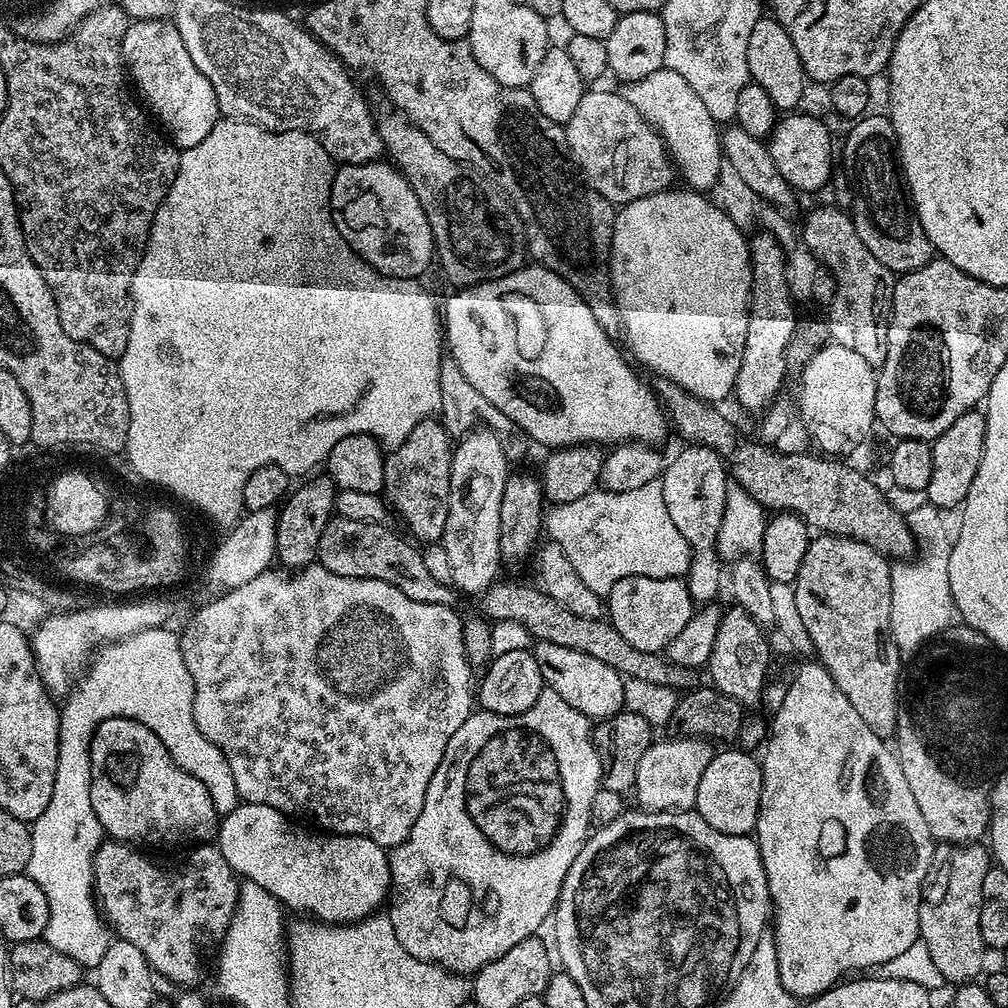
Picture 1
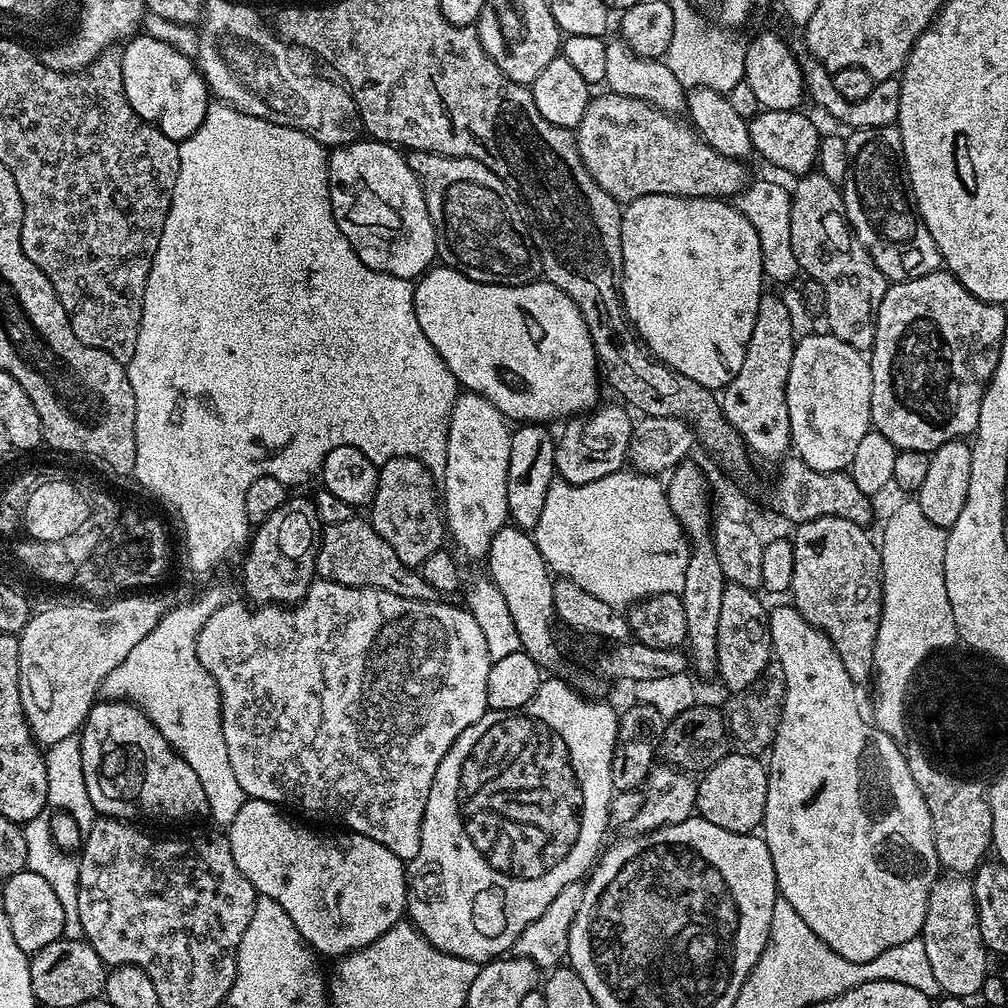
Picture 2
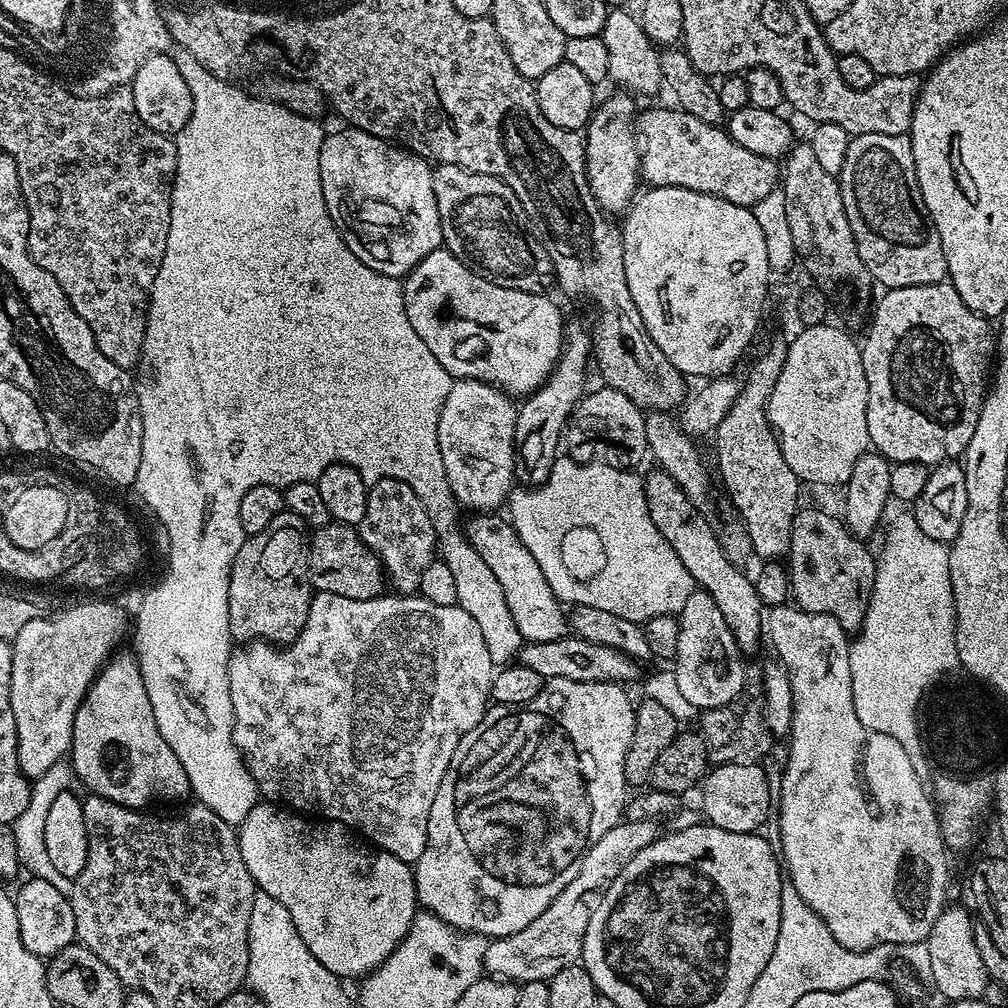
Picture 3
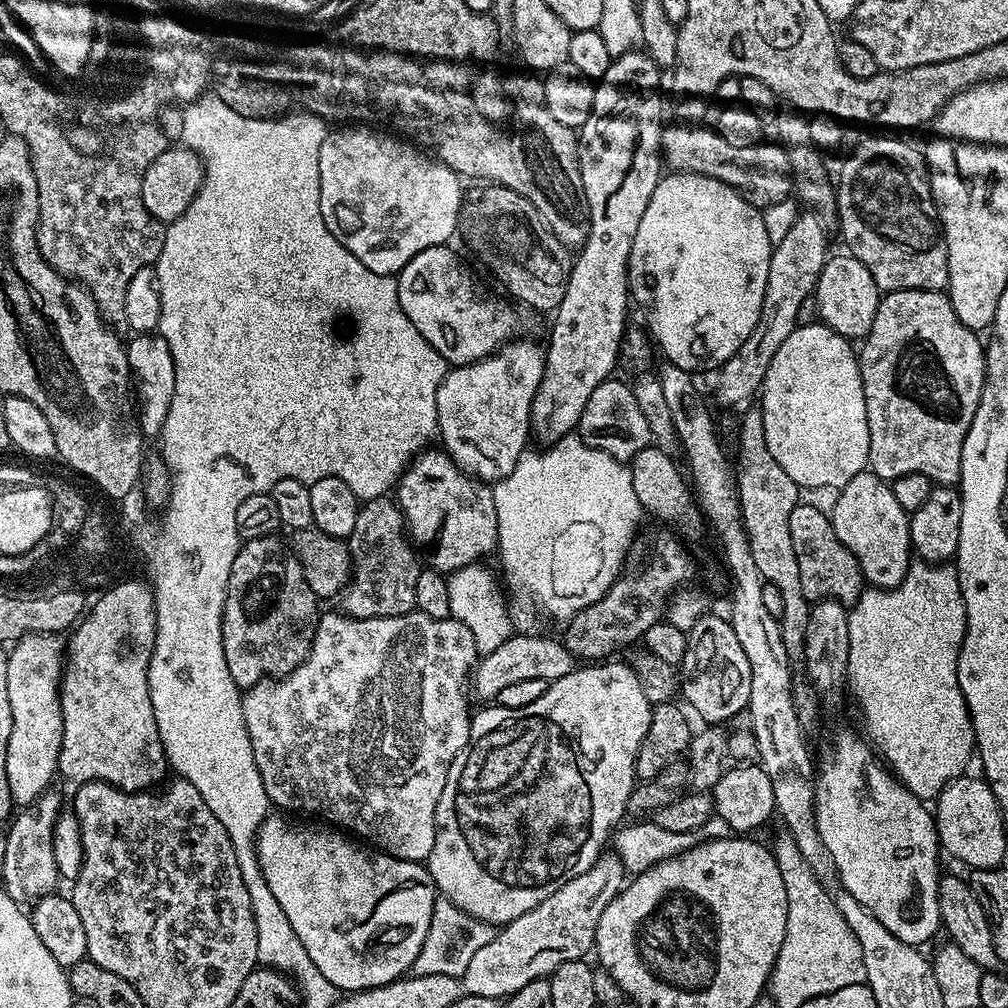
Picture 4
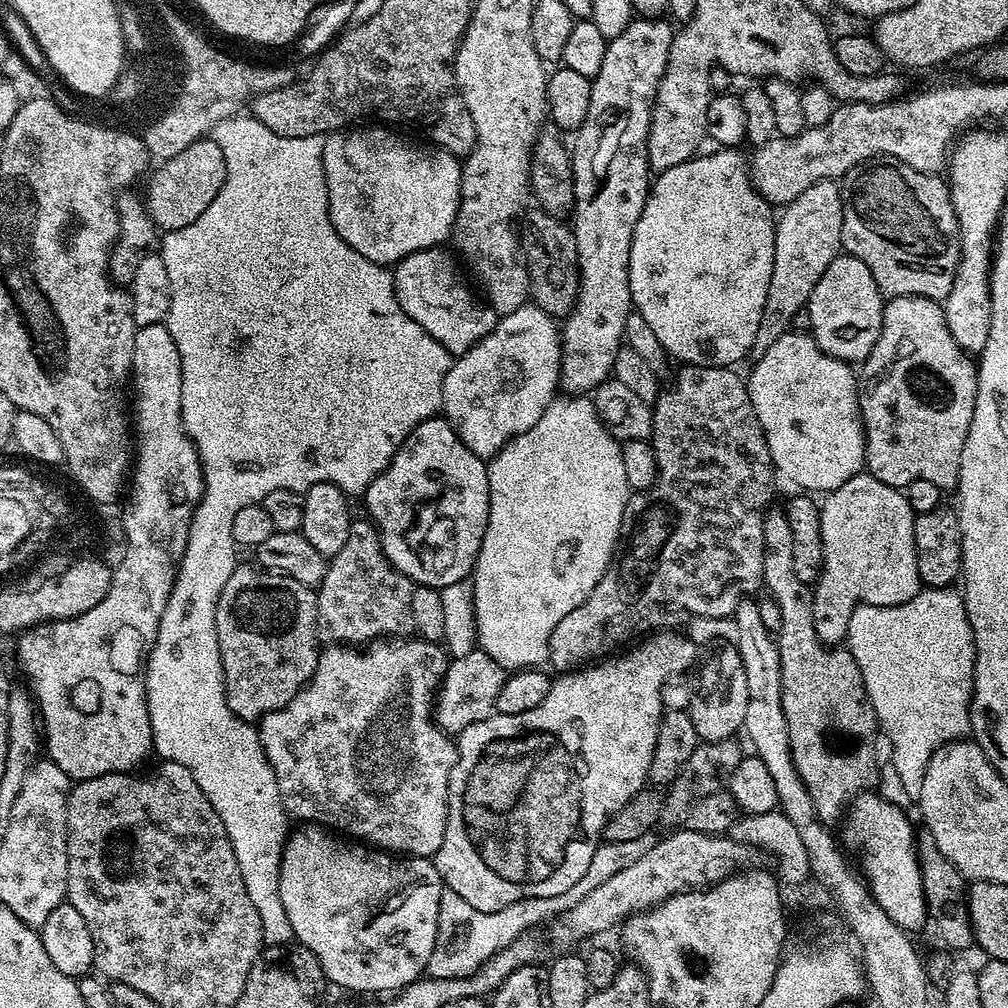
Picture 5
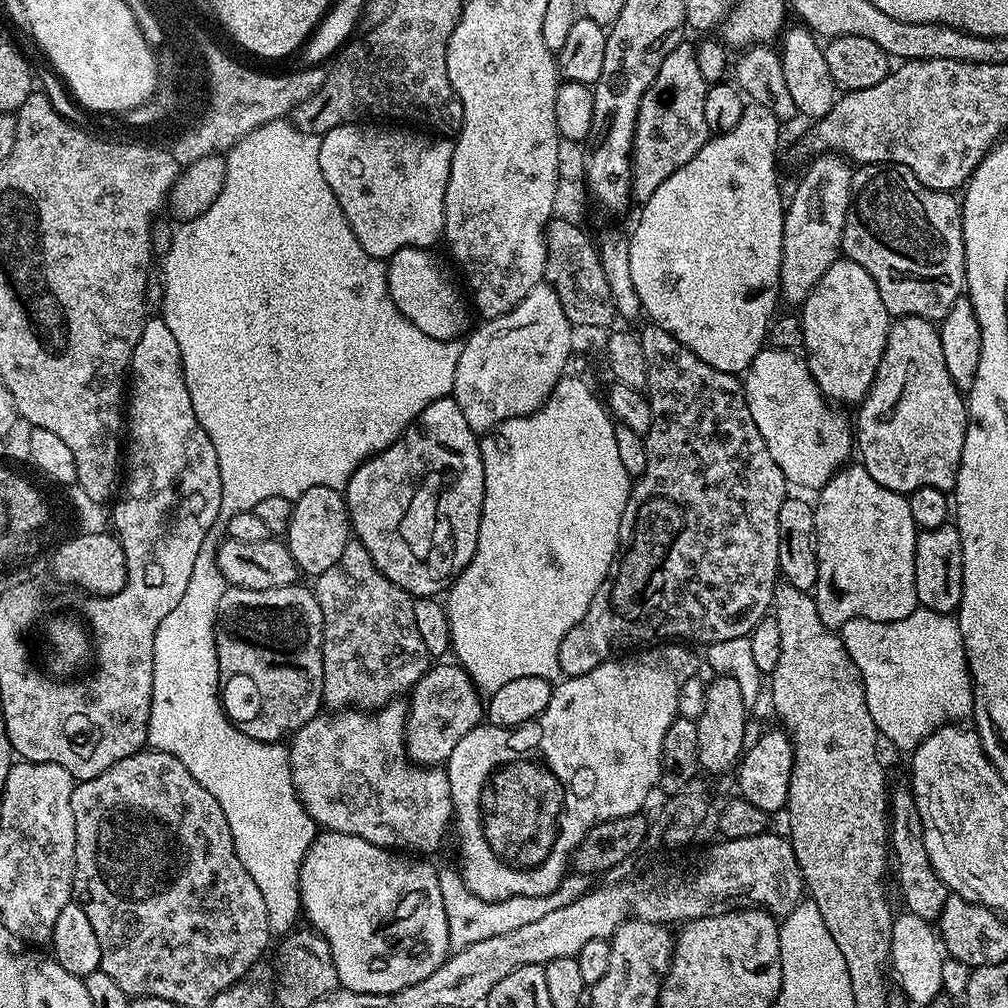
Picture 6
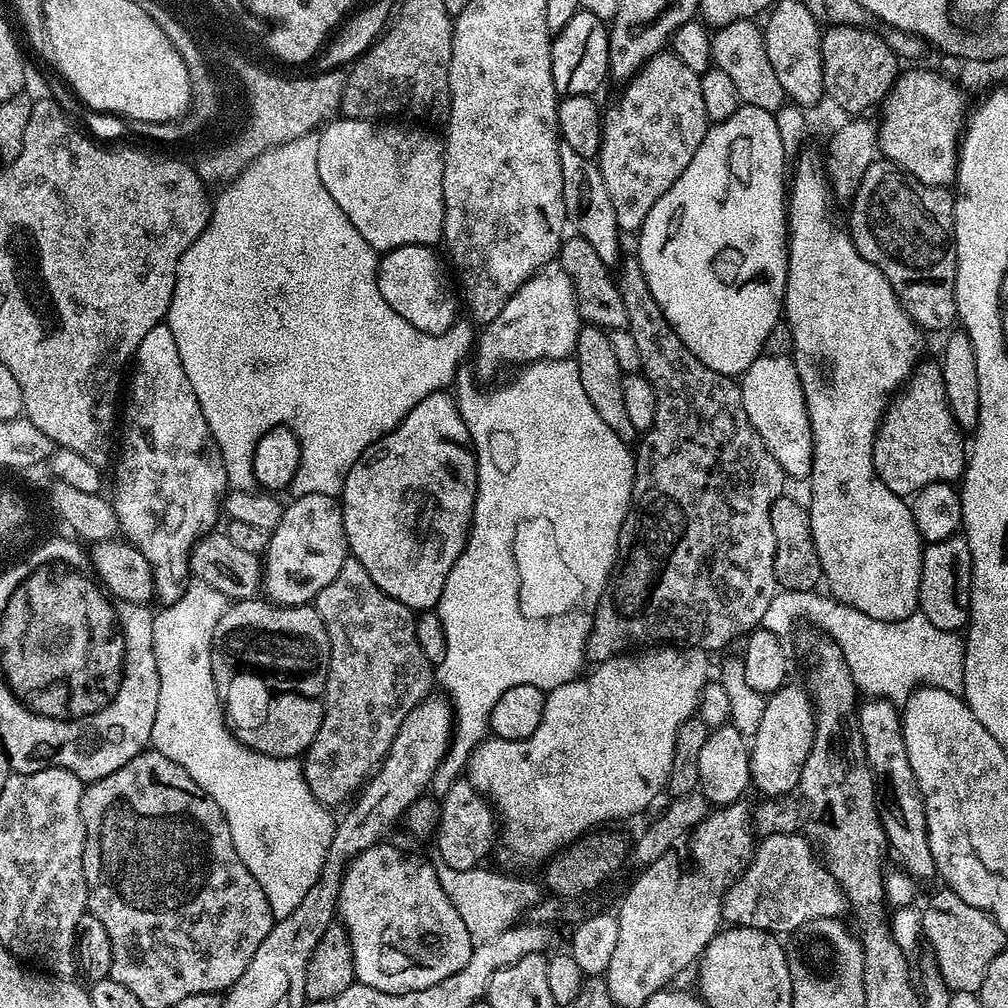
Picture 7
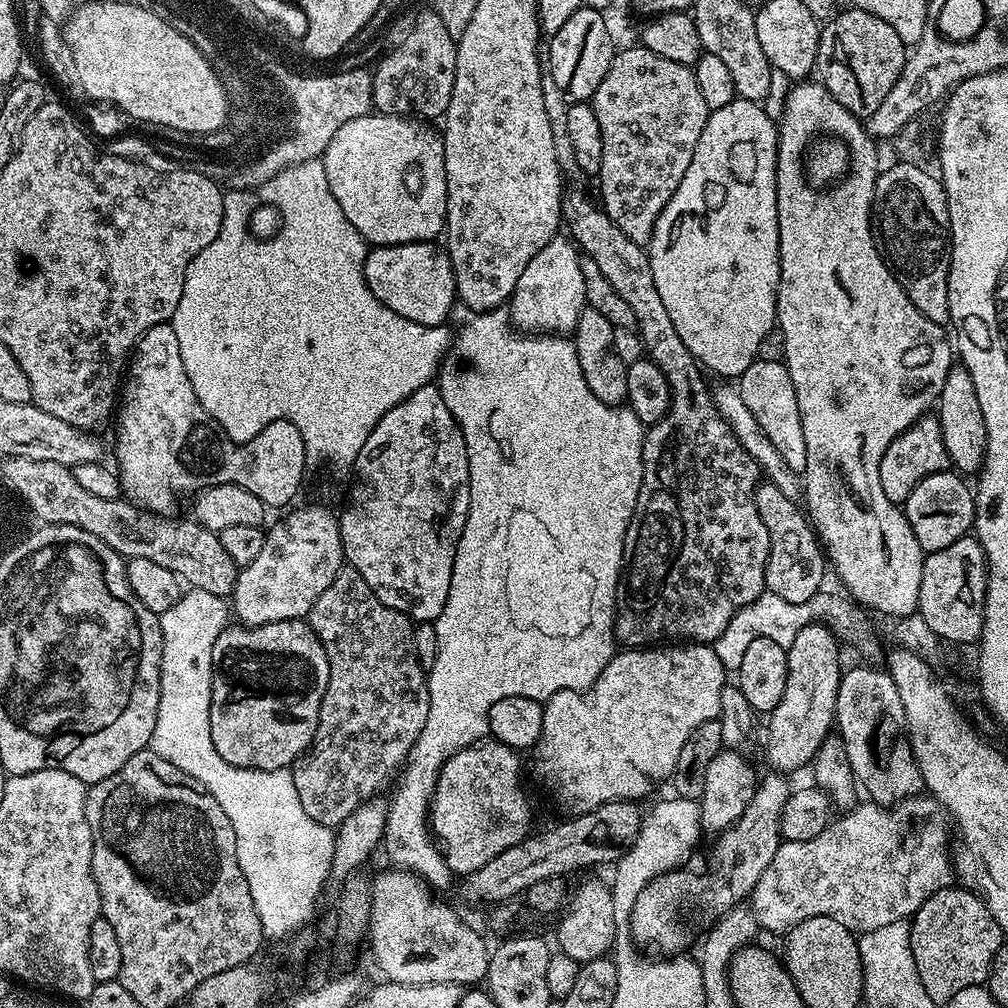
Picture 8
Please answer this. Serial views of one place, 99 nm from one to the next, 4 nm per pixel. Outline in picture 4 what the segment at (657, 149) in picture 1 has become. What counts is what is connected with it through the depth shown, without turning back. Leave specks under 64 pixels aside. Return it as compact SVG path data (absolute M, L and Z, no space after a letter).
M675 122L663 129L660 133L660 150L662 153L662 160L665 165L673 172L689 172L690 174L702 174L706 178L718 178L718 182L726 182L726 186L730 186L738 194L742 194L742 198L746 198L746 202L750 202L756 208L765 210L770 207L772 204L781 203L784 200L789 199L794 192L794 177L792 174L792 163L788 157L789 149L781 146L779 143L771 142L772 144L767 144L767 142L761 142L755 144L754 146L730 146L730 142L726 142L726 138L722 138L716 133L711 127L700 128L704 126L697 126L692 122Z

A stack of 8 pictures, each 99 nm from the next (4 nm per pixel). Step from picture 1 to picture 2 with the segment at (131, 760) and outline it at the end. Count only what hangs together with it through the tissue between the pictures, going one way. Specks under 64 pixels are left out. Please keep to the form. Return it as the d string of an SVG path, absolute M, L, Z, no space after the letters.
M104 698L93 704L88 716L78 735L80 737L80 749L82 750L82 774L86 782L86 791L90 793L90 802L100 816L112 816L115 820L135 821L135 816L165 816L168 820L200 820L208 816L208 803L206 802L206 790L202 790L202 782L198 782L198 774L186 766L183 758L158 734L158 726L150 722L150 718L135 704L123 698Z

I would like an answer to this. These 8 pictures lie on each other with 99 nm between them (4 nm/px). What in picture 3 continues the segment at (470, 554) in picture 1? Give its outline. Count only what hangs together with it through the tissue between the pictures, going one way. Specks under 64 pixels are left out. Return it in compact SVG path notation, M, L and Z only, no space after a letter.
M456 380L442 414L438 418L438 450L442 450L442 462L446 466L446 478L456 503L465 509L473 508L476 514L488 514L507 501L516 480L516 409L517 401L506 392L481 380Z

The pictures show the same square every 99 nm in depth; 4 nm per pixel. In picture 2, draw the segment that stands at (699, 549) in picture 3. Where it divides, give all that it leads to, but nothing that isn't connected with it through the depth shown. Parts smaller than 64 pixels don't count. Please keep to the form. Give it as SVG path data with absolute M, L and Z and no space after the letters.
M725 583L722 590L722 611L718 617L716 676L732 694L751 687L774 656L768 625L769 609L764 608L763 602L756 595L753 589L737 584Z

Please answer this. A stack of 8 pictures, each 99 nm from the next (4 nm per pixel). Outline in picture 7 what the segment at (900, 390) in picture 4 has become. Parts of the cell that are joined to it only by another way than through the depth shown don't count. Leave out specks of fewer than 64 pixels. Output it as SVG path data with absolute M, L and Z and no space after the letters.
M921 363L912 373L906 387L893 399L889 409L880 422L880 428L874 438L874 470L876 476L894 494L905 498L921 492L931 484L956 482L964 475L966 463L966 440L963 440L962 429L956 424L954 414L950 414L950 402L946 398L946 386L935 363Z

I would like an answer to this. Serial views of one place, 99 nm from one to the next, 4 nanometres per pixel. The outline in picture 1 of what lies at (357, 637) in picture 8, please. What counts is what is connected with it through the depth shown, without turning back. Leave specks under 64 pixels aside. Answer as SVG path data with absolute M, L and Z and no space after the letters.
M439 419L418 422L402 443L395 445L384 458L383 497L391 511L400 515L408 527L407 535L416 542L440 542L444 539L450 502L450 466L453 437Z

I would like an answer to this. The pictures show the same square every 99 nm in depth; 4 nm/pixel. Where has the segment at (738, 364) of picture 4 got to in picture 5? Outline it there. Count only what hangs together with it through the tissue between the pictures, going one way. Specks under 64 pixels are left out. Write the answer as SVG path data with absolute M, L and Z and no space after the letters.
M823 180L810 190L798 194L794 202L783 205L776 220L774 238L774 270L770 274L770 290L766 294L766 306L762 310L762 322L758 322L758 334L754 334L753 357L766 354L782 334L793 327L797 316L807 309L814 286L826 274L826 266L841 255L842 218L844 197L842 188L835 180Z

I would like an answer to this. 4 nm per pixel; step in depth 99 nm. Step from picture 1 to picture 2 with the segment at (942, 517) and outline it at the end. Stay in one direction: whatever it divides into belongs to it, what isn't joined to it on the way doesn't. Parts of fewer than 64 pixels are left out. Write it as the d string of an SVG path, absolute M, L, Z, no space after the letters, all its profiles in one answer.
M904 498L904 501L893 510L888 516L888 521L884 524L884 533L878 536L880 549L880 561L882 562L882 618L878 626L878 638L874 646L874 685L876 684L876 701L873 702L872 720L876 727L883 730L885 734L897 742L907 739L907 705L906 701L910 695L910 685L914 677L920 671L925 660L941 650L948 650L953 647L952 643L957 643L958 637L954 626L954 614L950 610L950 598L946 594L946 574L944 573L944 563L946 562L946 542L948 533L942 526L934 526L926 514L922 514L922 506L914 498Z

